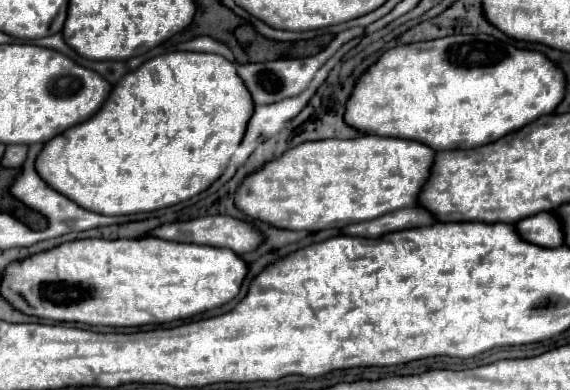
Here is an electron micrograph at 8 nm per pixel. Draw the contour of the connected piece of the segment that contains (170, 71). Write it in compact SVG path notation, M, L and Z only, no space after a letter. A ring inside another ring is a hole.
M169 52L169 54L161 54L161 56L155 56L155 58L147 60L137 70L127 72L113 86L107 102L103 104L103 110L99 110L99 114L95 114L95 118L83 122L83 126L73 126L71 130L65 130L63 134L59 134L59 138L53 138L51 142L47 142L45 148L39 154L37 170L39 170L41 178L45 178L47 184L53 190L59 190L61 194L67 194L67 198L71 198L73 202L79 202L79 206L87 206L89 210L95 210L97 214L121 216L121 214L153 212L153 210L175 206L175 204L179 204L183 200L189 200L189 198L201 194L203 190L207 190L215 180L219 180L221 174L225 172L227 162L231 160L233 152L239 148L253 112L255 112L255 102L251 98L251 92L247 90L245 82L239 78L239 74L235 70L235 64L229 62L227 58L223 58L219 54L201 54L201 52Z

